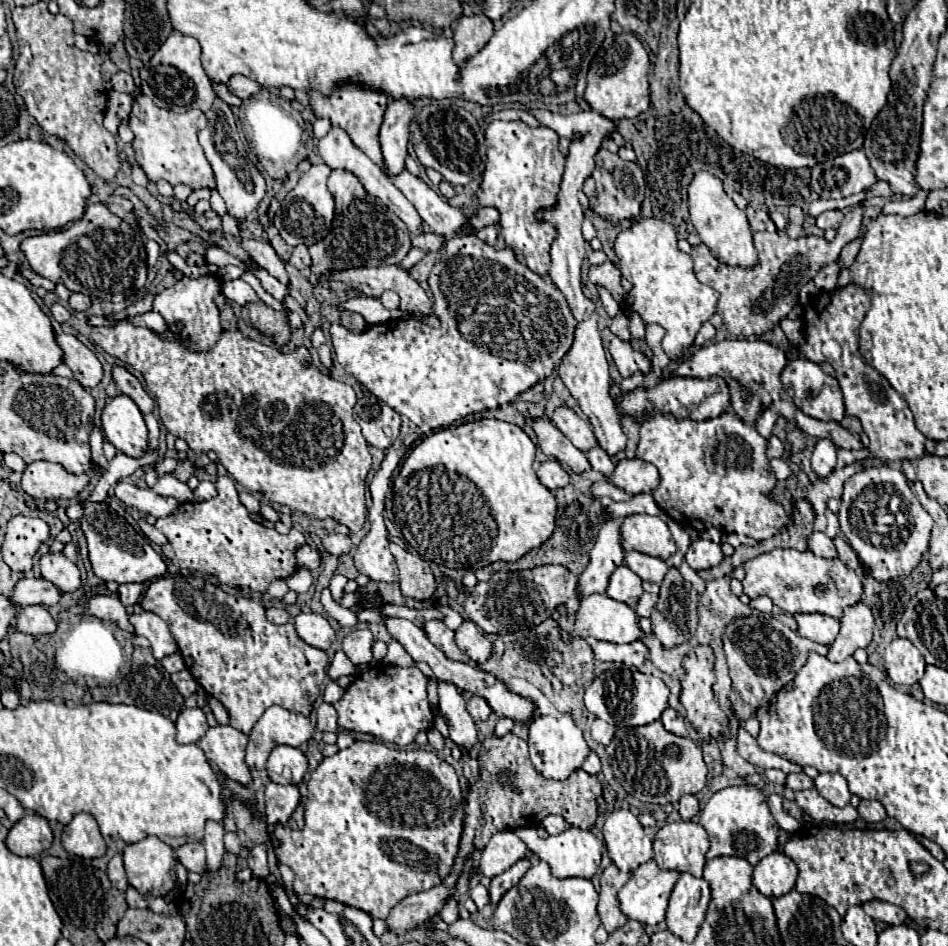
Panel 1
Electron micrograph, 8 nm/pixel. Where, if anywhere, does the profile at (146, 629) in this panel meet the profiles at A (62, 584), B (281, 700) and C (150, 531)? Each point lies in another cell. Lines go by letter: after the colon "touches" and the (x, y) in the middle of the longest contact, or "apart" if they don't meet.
A: apart
B: touches (167, 624)
C: apart

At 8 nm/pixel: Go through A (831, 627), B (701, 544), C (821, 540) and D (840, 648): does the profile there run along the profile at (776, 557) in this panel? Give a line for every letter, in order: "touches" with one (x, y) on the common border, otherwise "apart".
A: touches (818, 613)
B: apart
C: touches (820, 556)
D: touches (848, 605)

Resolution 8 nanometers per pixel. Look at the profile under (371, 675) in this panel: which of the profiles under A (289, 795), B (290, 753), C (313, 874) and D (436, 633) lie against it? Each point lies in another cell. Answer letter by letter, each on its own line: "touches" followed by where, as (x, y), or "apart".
A: apart
B: apart
C: touches (388, 743)
D: apart

